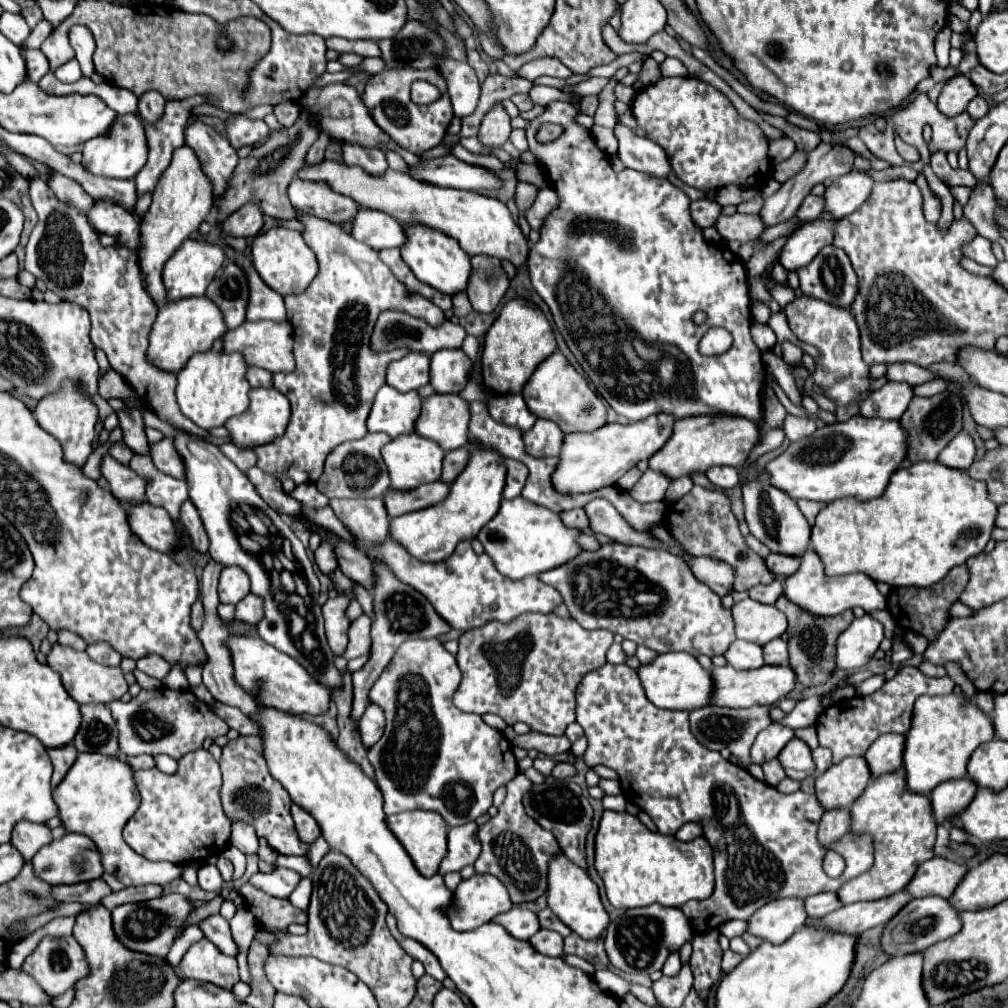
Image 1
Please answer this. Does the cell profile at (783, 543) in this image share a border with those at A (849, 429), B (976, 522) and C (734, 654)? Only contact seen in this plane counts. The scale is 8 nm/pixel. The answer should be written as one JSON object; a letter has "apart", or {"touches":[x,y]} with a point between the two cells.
{"A":{"touches":[777,488]},"B":{"touches":[810,536]},"C":"apart"}

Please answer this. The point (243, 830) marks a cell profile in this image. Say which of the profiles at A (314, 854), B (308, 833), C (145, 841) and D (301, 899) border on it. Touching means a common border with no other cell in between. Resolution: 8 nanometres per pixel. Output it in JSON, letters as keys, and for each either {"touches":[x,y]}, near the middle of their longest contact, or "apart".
{"A":"apart","B":"apart","C":{"touches":[229,832]},"D":"apart"}

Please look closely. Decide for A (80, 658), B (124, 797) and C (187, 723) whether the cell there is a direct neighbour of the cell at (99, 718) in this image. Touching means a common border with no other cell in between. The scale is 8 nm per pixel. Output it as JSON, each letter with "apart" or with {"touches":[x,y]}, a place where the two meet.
{"A":{"touches":[94,702]},"B":{"touches":[98,752]},"C":{"touches":[116,728]}}

